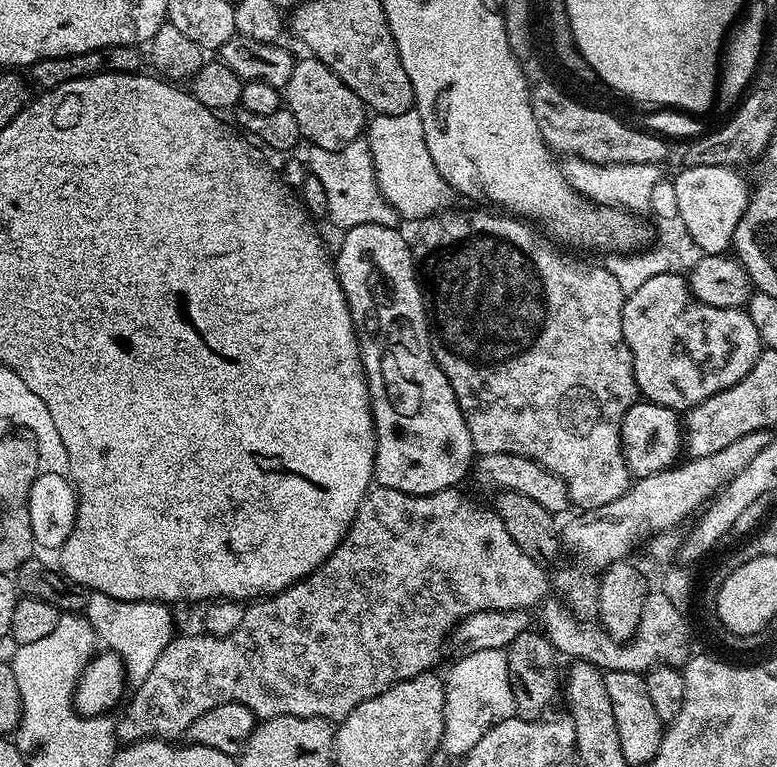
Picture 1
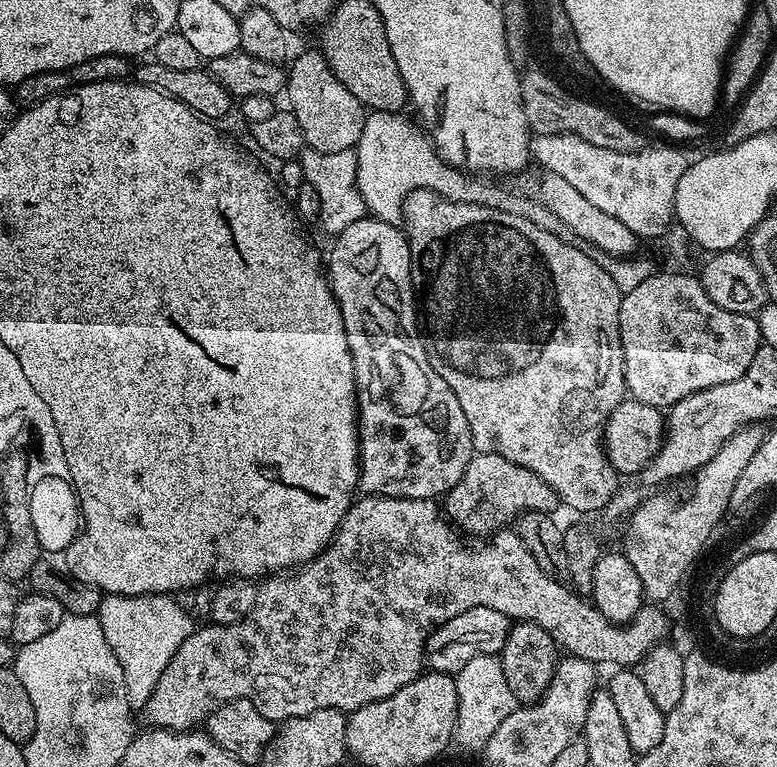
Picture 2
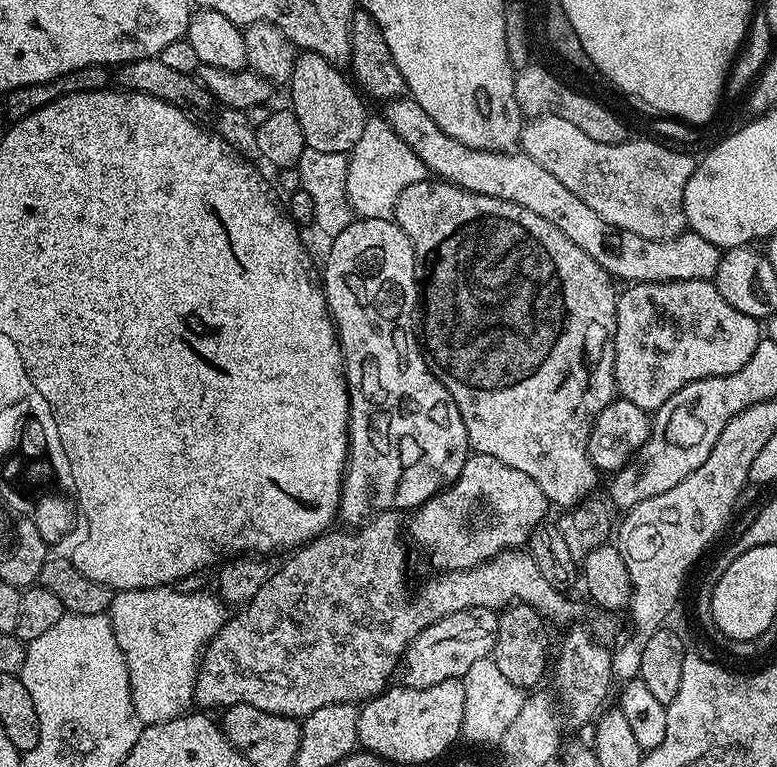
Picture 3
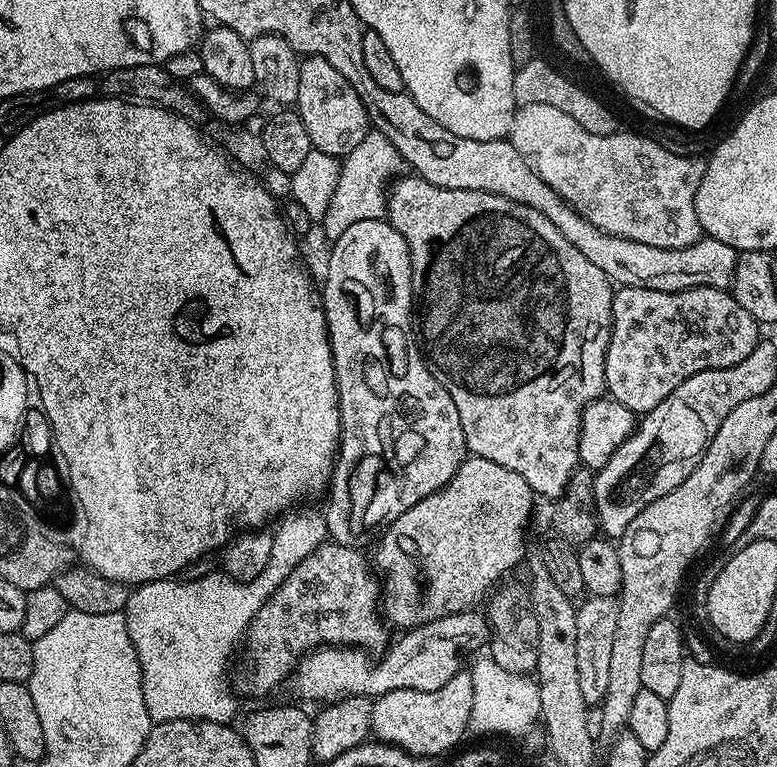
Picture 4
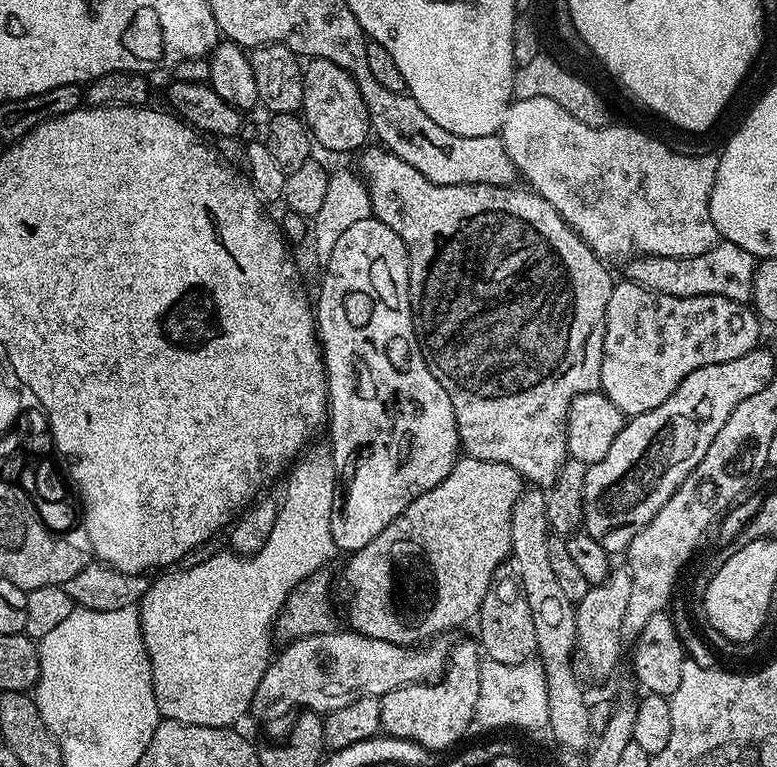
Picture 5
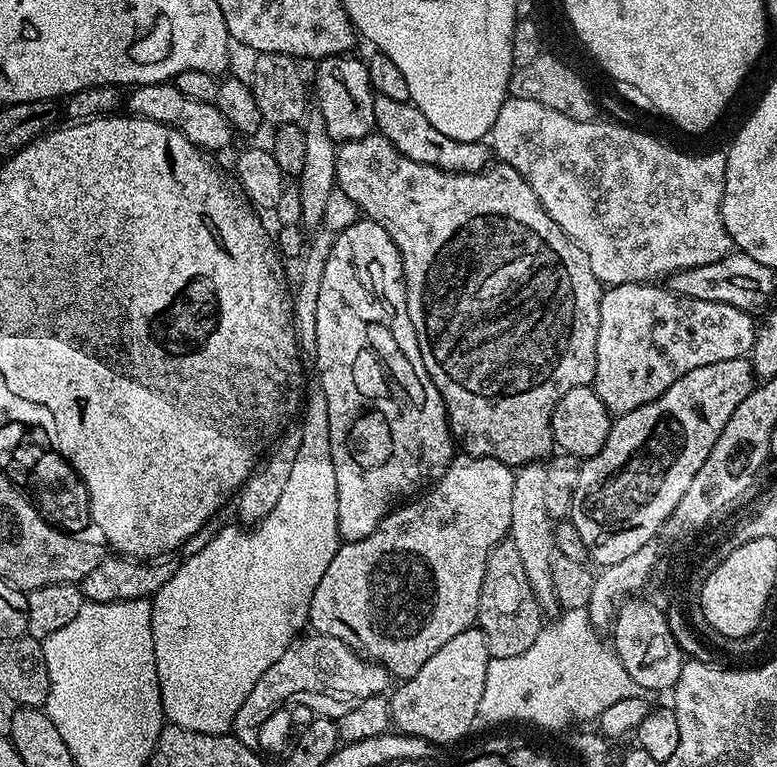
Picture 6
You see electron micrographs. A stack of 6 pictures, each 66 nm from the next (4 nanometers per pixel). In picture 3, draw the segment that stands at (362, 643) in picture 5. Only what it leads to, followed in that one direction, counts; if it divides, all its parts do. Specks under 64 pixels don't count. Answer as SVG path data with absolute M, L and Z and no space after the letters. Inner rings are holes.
M490 608L458 610L422 630L408 644L402 661L402 680L405 688L436 686L438 682L459 680L474 662L493 655L498 638L499 615Z

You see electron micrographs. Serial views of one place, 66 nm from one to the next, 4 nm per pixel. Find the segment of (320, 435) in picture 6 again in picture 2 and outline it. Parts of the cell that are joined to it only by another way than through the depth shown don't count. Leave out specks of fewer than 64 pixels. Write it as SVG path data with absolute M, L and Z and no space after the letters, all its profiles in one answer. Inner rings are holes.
M151 592L145 596L114 596L104 594L100 597L100 605L96 611L98 622L102 626L102 634L106 634L106 642L110 642L110 650L114 650L114 658L118 658L118 666L122 677L122 691L128 700L129 708L143 709L144 703L154 694L154 686L158 686L158 678L162 678L162 670L174 658L178 646L186 642L188 635L194 630L192 616L179 604L172 594Z

